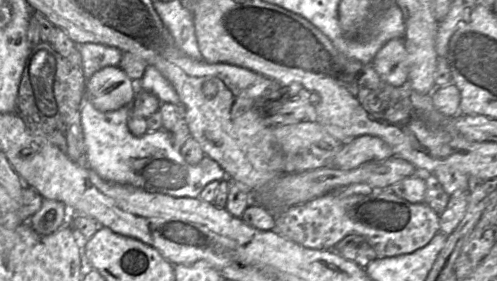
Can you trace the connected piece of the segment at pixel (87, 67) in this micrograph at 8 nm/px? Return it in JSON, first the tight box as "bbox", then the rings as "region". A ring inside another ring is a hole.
{"bbox":[79,43,123,81],"region":[[[88,43],[79,45],[86,81],[104,67],[119,67],[123,52],[117,48],[101,44]]]}

